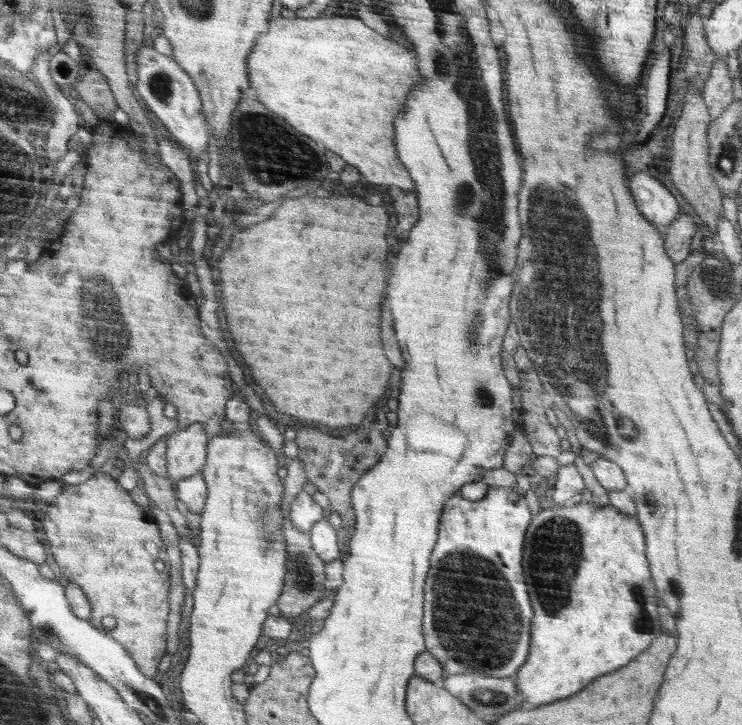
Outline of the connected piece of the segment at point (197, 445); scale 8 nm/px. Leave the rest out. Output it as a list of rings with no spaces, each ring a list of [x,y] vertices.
[[[200,423],[166,437],[167,478],[175,485],[184,478],[194,476],[207,462],[208,434]]]

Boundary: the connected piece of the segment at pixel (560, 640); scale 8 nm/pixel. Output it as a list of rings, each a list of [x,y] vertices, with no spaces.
[[[592,502],[567,503],[565,506],[553,506],[545,503],[540,512],[530,520],[524,537],[522,566],[524,568],[524,576],[526,576],[530,604],[532,604],[532,610],[534,610],[534,618],[532,618],[530,627],[528,658],[514,675],[514,679],[523,702],[530,704],[532,708],[542,706],[542,704],[550,704],[550,702],[556,702],[556,700],[562,700],[562,698],[568,698],[568,696],[580,692],[584,686],[588,686],[594,678],[626,666],[632,658],[636,658],[642,650],[646,650],[650,646],[650,642],[662,632],[660,620],[658,620],[658,606],[656,606],[658,588],[654,586],[654,578],[650,578],[649,562],[646,562],[647,556],[644,556],[645,534],[642,534],[642,529],[643,527],[639,524],[637,517],[627,516],[627,514],[623,514],[618,508],[614,508],[610,504],[605,507],[599,507]]]

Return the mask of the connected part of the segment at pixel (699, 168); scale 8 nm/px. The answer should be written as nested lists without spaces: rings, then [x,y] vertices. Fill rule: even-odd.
[[[689,87],[686,93],[686,106],[684,114],[677,119],[677,133],[674,136],[674,157],[673,157],[673,173],[674,186],[680,192],[682,198],[692,205],[694,212],[698,214],[698,218],[702,220],[702,224],[709,235],[717,236],[716,232],[719,228],[720,214],[724,214],[722,210],[722,196],[720,189],[710,176],[709,160],[708,160],[708,128],[712,124],[711,112],[708,112],[708,105],[701,96],[702,90],[695,90],[695,87]]]

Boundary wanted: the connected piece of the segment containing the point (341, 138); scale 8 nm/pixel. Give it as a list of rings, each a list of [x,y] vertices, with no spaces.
[[[334,16],[326,17],[314,17],[311,19],[304,19],[300,17],[286,18],[277,17],[273,18],[269,24],[270,30],[260,36],[256,41],[254,47],[252,47],[251,54],[247,56],[247,70],[248,76],[252,76],[251,90],[252,96],[256,100],[260,100],[270,112],[274,112],[276,116],[282,116],[290,126],[294,126],[298,132],[310,136],[312,140],[318,140],[322,142],[328,150],[332,150],[334,154],[338,154],[340,158],[344,158],[347,164],[356,167],[363,180],[368,180],[372,184],[386,184],[386,186],[398,186],[402,190],[412,190],[414,188],[414,182],[410,178],[410,174],[406,172],[406,168],[400,164],[398,156],[396,156],[396,148],[392,146],[394,142],[394,128],[392,128],[392,122],[394,122],[394,116],[402,110],[404,102],[406,102],[406,94],[408,90],[420,82],[418,78],[418,72],[416,72],[416,58],[412,52],[408,52],[406,48],[402,48],[400,44],[380,36],[376,30],[364,26],[364,22],[359,17],[344,17],[344,16]]]

